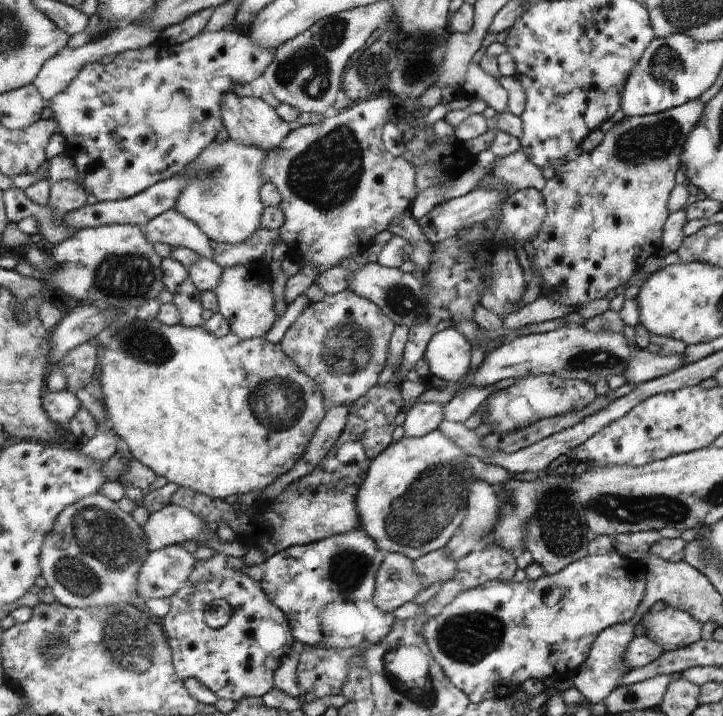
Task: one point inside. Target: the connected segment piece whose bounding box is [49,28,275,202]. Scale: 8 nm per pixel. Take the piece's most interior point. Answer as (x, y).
(142, 118)

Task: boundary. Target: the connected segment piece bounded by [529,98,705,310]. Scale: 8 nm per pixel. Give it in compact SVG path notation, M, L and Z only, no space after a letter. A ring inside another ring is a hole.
M699 98L690 100L688 103L684 103L679 107L671 108L670 110L646 116L624 117L621 121L616 123L604 136L604 140L592 150L592 152L584 152L574 158L571 161L563 161L562 165L556 167L553 173L547 176L543 193L543 199L546 201L546 207L548 209L548 216L544 219L542 226L540 226L539 235L536 236L536 244L529 248L529 257L532 263L531 274L536 274L540 278L540 292L541 298L546 298L550 302L556 302L558 304L564 304L571 310L577 310L582 304L586 304L588 300L598 300L598 298L604 298L610 290L622 286L628 282L628 278L640 270L644 266L644 262L650 258L650 256L660 256L662 252L663 242L660 242L662 236L662 228L668 219L668 198L670 198L670 192L672 188L676 186L676 172L680 168L680 156L682 156L682 150L684 150L684 144L688 140L688 134L690 130L700 122L705 104Z

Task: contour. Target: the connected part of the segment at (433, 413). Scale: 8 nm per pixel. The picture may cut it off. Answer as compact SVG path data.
M434 402L414 403L406 412L403 423L404 437L420 438L438 429L444 420L444 407Z

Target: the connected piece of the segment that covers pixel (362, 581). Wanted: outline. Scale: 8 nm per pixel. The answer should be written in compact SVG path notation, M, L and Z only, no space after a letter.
M356 528L344 534L320 539L314 544L296 545L277 552L265 560L264 578L260 580L260 584L267 596L286 614L294 630L295 640L300 644L337 650L354 648L362 653L372 647L372 644L383 640L391 632L396 620L393 613L382 612L374 604L376 576L385 556L386 553L380 552L368 533Z

